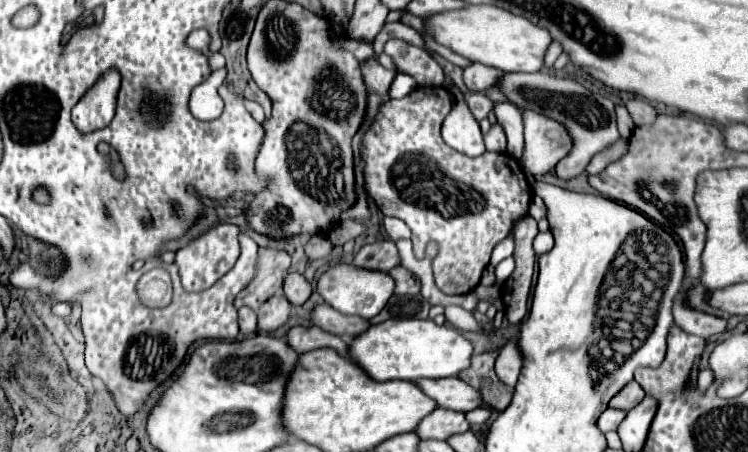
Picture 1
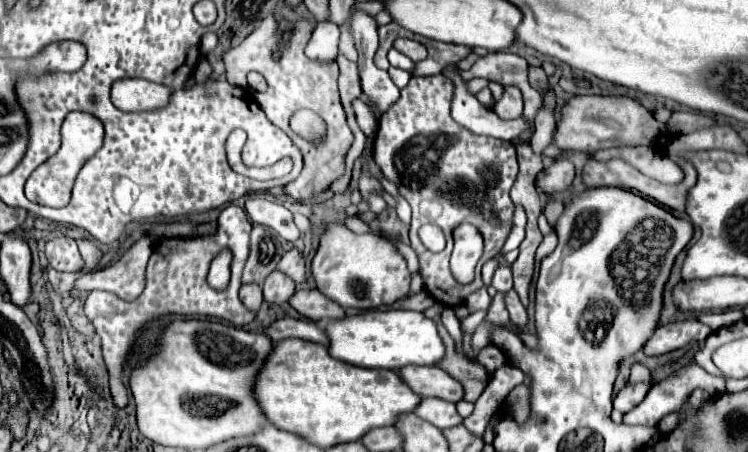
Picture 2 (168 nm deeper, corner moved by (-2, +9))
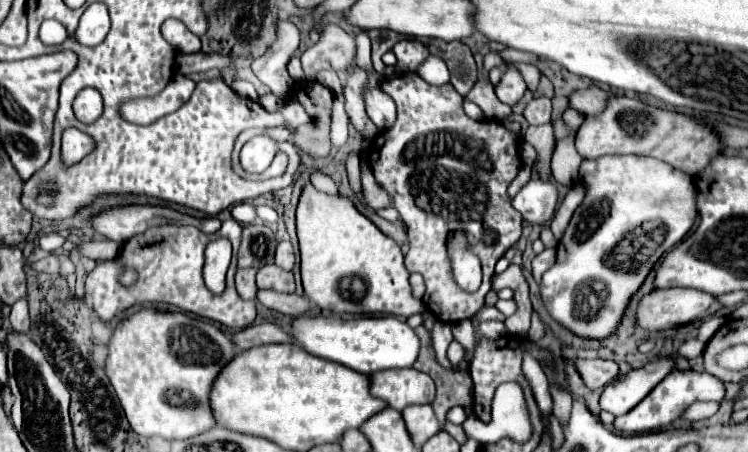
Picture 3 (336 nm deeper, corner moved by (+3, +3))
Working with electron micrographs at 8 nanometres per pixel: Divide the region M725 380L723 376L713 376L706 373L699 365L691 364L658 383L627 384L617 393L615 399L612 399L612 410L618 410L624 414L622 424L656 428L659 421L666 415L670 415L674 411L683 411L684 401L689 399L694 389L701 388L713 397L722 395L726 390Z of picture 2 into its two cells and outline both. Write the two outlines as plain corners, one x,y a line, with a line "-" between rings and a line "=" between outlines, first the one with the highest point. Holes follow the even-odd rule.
688,365
676,373
674,372
665,380
659,381
658,383
653,382
647,395
645,395
643,401
641,401
641,404
624,414
622,424
656,428
659,421
666,415
670,415
674,413
674,411
683,411
684,401
689,399
694,389
701,388
713,397
722,395
726,390
725,380
723,376
713,376
710,373
706,373
699,365
=
645,382
627,384
617,393
615,399
612,399
612,410
618,410
622,414
631,411
631,409
641,404
651,385
652,383

